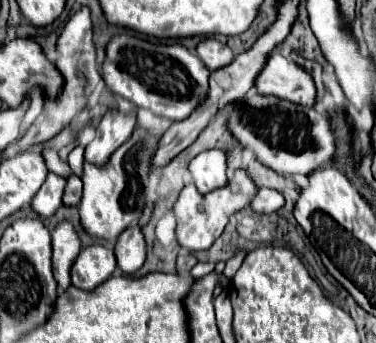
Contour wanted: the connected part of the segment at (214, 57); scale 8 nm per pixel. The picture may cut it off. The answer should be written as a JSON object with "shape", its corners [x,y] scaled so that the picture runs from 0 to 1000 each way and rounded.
{"shape":[[[545,111],[529,122],[524,134],[524,163],[535,169],[535,181],[572,210],[577,198],[593,198],[604,187],[614,187],[614,175],[625,169],[625,157],[614,152],[614,140],[604,140],[598,128],[588,128],[572,111]]]}

